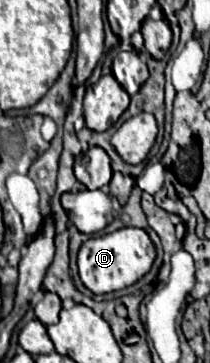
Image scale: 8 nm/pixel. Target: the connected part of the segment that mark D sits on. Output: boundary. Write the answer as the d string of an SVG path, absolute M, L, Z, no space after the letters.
M119 228L111 234L89 238L79 250L77 266L83 284L93 294L107 294L131 286L139 278L143 278L151 270L155 256L157 256L155 246L143 228Z

